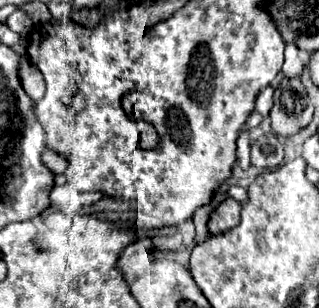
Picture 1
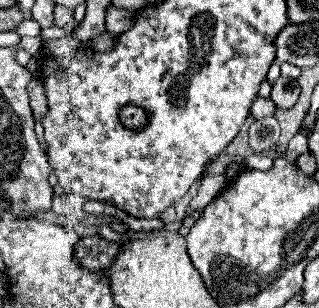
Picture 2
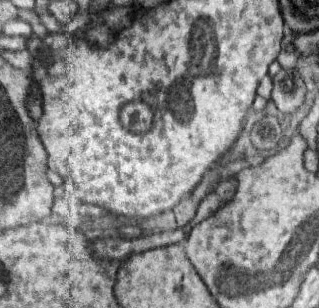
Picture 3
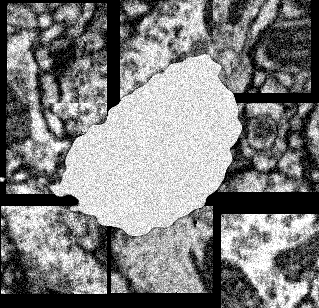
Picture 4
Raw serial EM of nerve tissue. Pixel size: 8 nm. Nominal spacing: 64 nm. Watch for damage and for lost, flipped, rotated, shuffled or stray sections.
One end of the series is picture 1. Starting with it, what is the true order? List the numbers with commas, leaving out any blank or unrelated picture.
1, 3, 2, 4

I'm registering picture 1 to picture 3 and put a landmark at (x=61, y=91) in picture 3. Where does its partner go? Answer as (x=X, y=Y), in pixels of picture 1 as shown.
(x=60, y=74)

